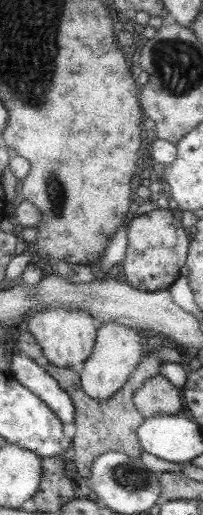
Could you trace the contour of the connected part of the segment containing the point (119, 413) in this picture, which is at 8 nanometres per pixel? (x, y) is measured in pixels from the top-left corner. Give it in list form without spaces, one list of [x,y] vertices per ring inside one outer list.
[[[155,342],[151,351],[147,355],[144,355],[142,364],[138,365],[138,368],[135,368],[134,372],[130,374],[130,380],[123,385],[123,388],[119,389],[115,393],[115,396],[101,400],[87,396],[87,393],[81,388],[80,374],[75,373],[69,367],[59,368],[49,363],[44,356],[35,358],[34,361],[53,376],[59,385],[61,385],[61,388],[73,399],[73,405],[75,405],[74,425],[76,433],[72,438],[70,454],[73,462],[76,464],[78,473],[86,479],[91,476],[93,461],[100,454],[119,451],[130,457],[141,456],[142,448],[139,444],[139,437],[137,437],[137,429],[146,418],[137,410],[133,402],[133,395],[145,381],[159,374],[163,362],[183,364],[182,349],[171,349],[170,347],[164,347],[159,342]]]

